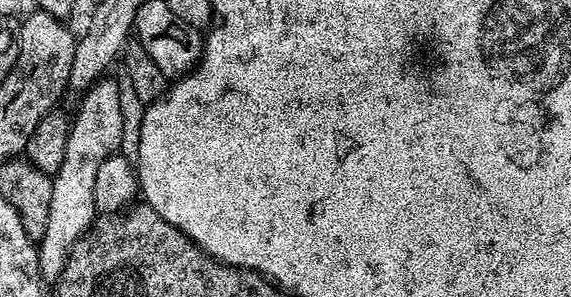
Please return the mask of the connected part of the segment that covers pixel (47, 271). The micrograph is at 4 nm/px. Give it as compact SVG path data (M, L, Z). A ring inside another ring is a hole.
M101 77L81 96L78 112L73 112L68 146L64 148L64 162L54 174L52 185L52 209L48 209L48 229L37 244L38 264L42 278L56 281L64 269L70 250L96 218L92 189L96 189L96 173L109 155L122 146L124 120L120 113L120 89L118 79Z

